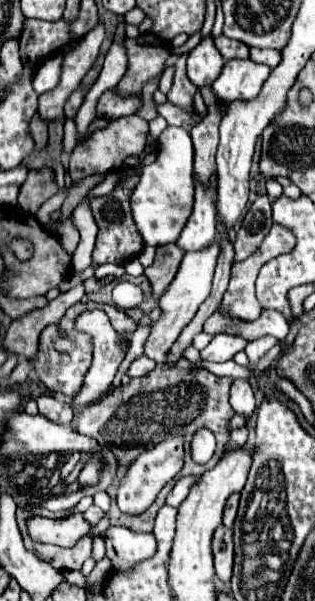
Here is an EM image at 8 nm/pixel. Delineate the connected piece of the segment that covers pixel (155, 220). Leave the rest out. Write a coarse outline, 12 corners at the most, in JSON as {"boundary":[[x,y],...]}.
{"boundary":[[158,137],[130,197],[146,245],[176,243],[192,213],[192,139]]}

